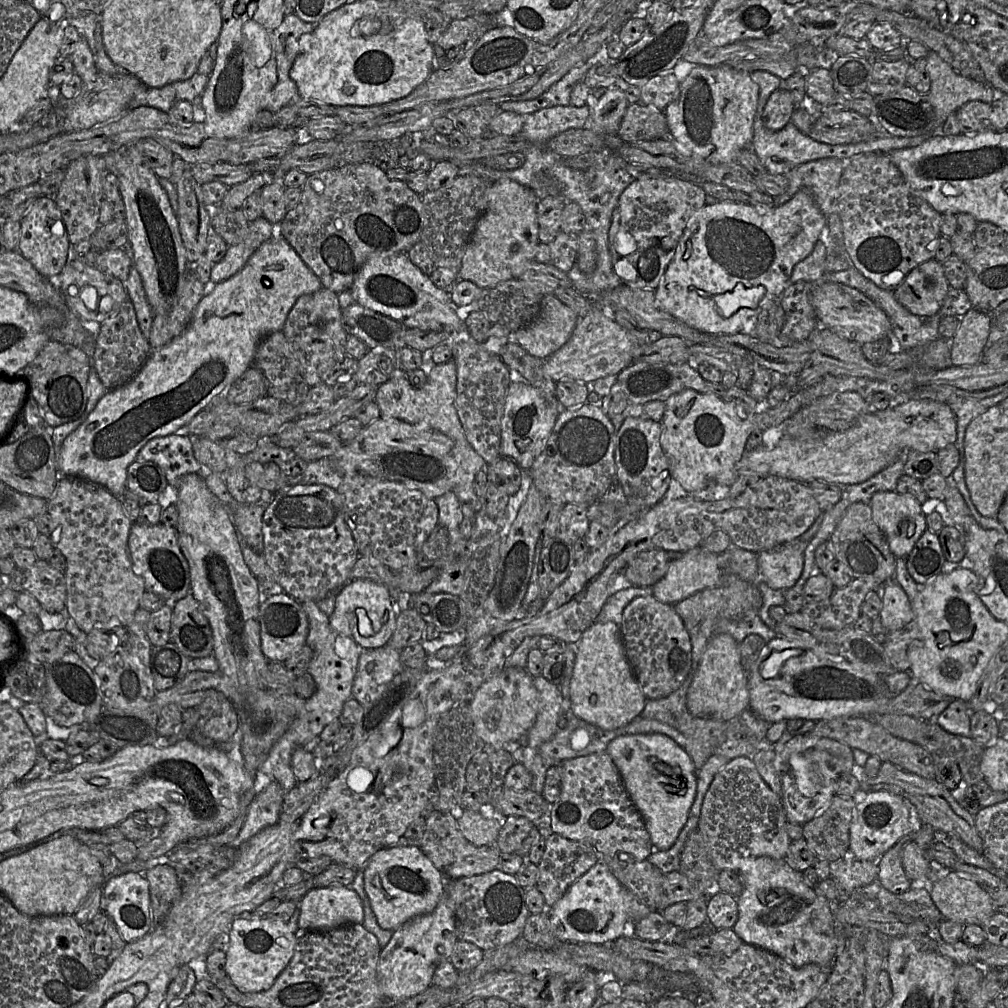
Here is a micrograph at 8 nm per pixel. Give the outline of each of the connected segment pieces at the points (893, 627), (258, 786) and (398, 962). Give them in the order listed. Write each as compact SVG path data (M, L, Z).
M893 579L881 587L882 608L879 614L886 632L899 630L914 621L911 602Z
M307 600L301 605L309 624L306 645L313 651L313 658L307 672L316 683L316 691L310 699L306 700L302 713L276 741L267 758L257 770L254 779L255 794L272 781L276 782L285 793L292 790L298 783L291 766L294 750L314 738L318 738L328 724L339 719L344 703L352 697L352 687L362 649L352 639L338 634L331 627L329 617L320 610L315 601Z
M446 889L431 913L417 916L394 930L389 943L381 950L377 976L383 997L404 1001L425 991L432 985L437 966L449 961L457 941L454 904Z

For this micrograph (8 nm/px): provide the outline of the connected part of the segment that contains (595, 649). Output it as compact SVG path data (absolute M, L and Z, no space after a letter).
M593 622L576 648L569 696L574 715L603 730L615 730L640 716L646 701L625 656L619 626L614 622Z

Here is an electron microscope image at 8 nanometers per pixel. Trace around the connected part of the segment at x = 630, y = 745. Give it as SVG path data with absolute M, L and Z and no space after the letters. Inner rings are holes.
M659 733L616 737L608 744L606 752L645 822L654 850L670 849L687 822L696 796L697 770L691 757L673 739Z

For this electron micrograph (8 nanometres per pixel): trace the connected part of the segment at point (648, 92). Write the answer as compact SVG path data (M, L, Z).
M673 72L659 74L641 87L640 102L664 111L666 106L680 95L680 82Z

